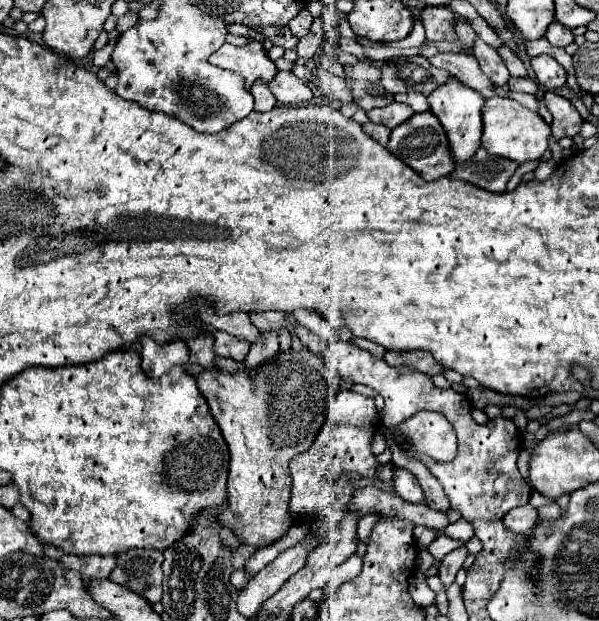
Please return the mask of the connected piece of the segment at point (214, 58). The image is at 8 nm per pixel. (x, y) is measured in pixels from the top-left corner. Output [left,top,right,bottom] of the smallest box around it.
[210,39,278,87]

